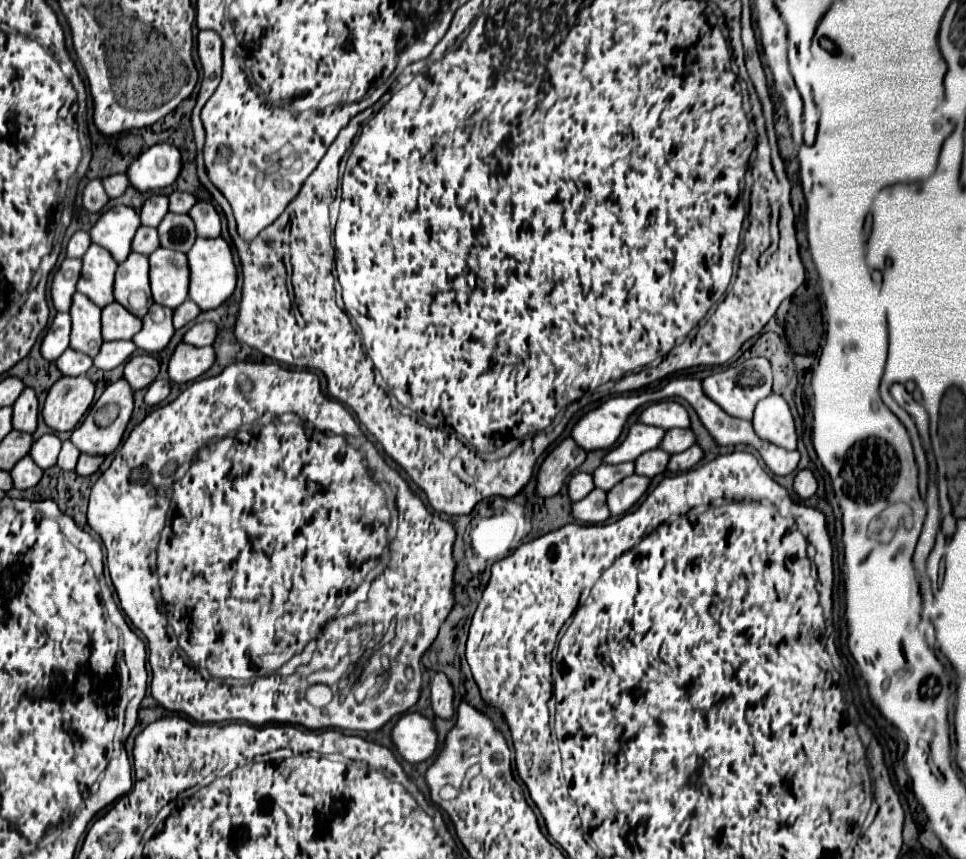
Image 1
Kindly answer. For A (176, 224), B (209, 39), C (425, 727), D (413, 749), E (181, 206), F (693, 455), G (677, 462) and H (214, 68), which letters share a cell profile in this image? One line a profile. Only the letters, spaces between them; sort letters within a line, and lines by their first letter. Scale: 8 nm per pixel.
A
B H
C D
E
F G

